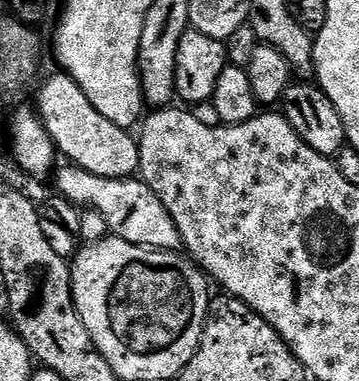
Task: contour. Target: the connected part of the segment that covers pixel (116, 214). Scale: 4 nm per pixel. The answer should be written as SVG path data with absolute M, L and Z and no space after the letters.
M74 164L64 167L63 171L60 169L54 175L55 186L59 189L56 191L79 208L96 210L114 237L129 244L147 246L151 250L178 251L182 247L183 241L177 232L177 226L173 224L173 218L169 216L169 212L165 212L161 200L157 200L154 192L138 177L98 178Z

